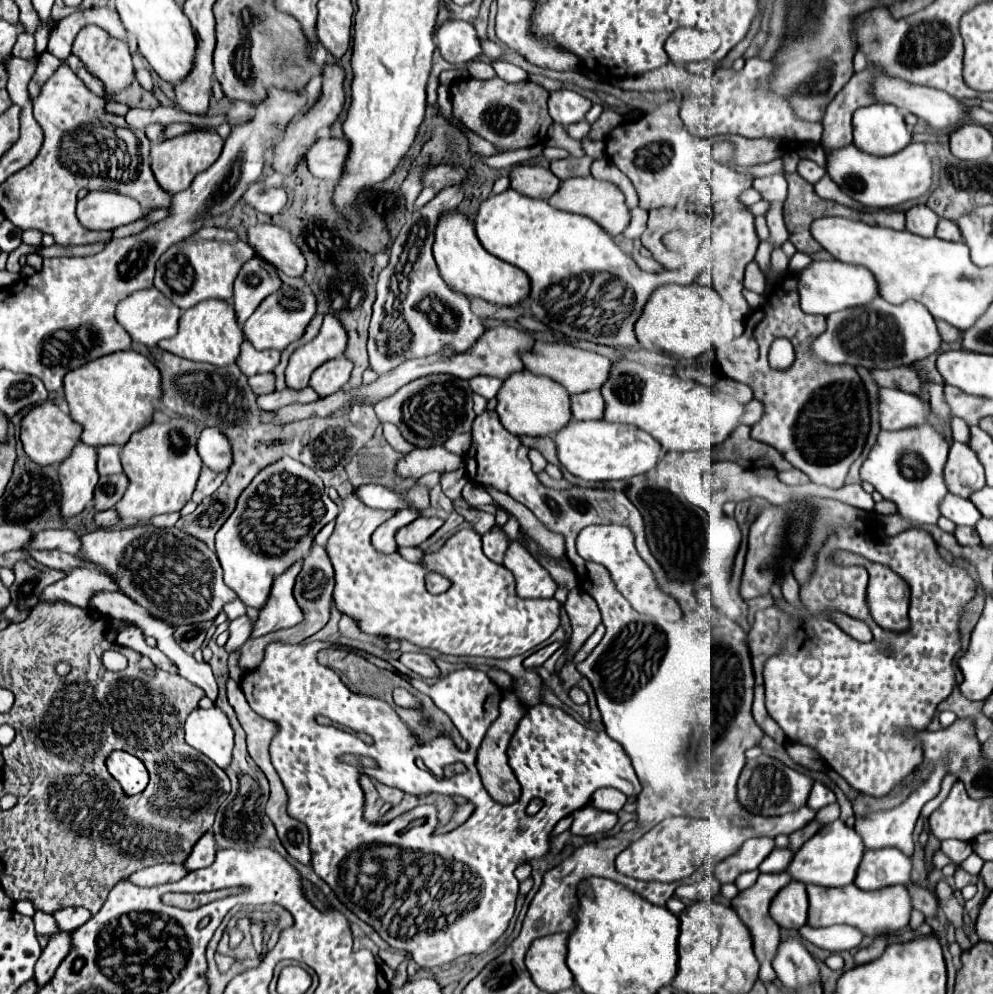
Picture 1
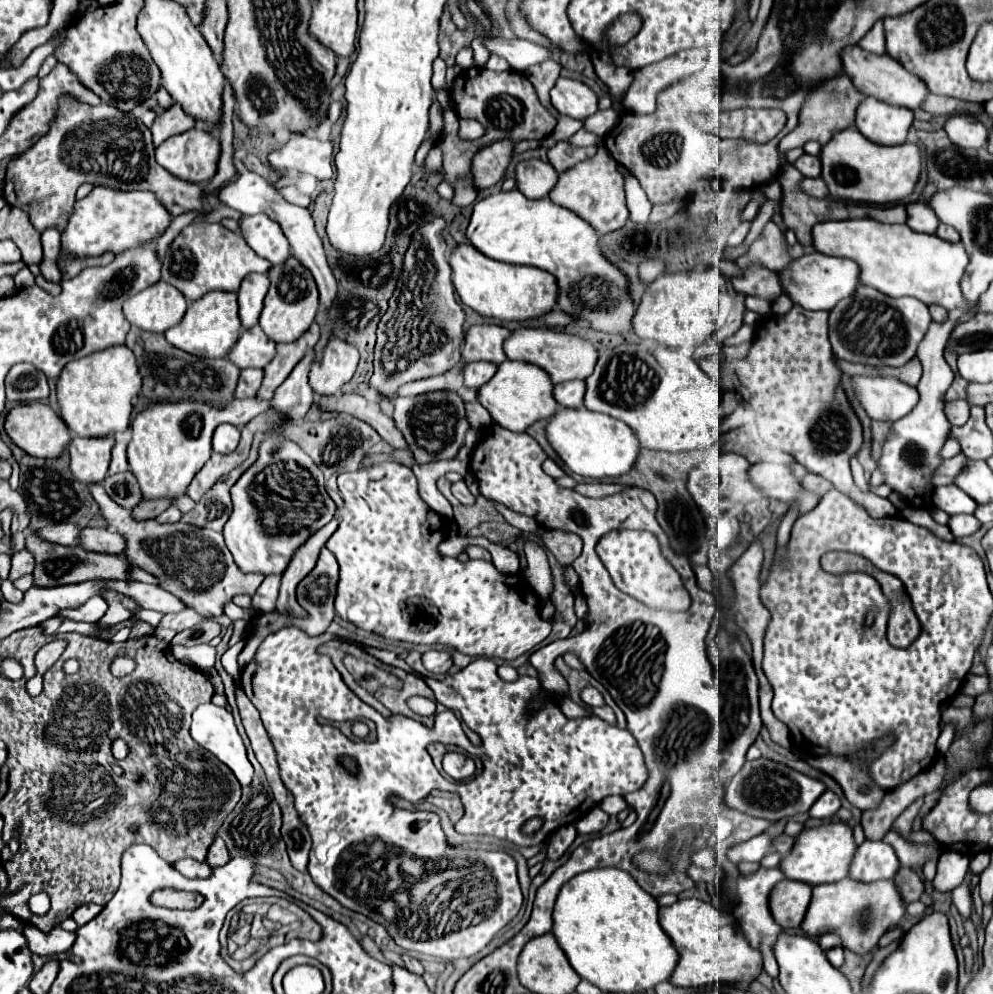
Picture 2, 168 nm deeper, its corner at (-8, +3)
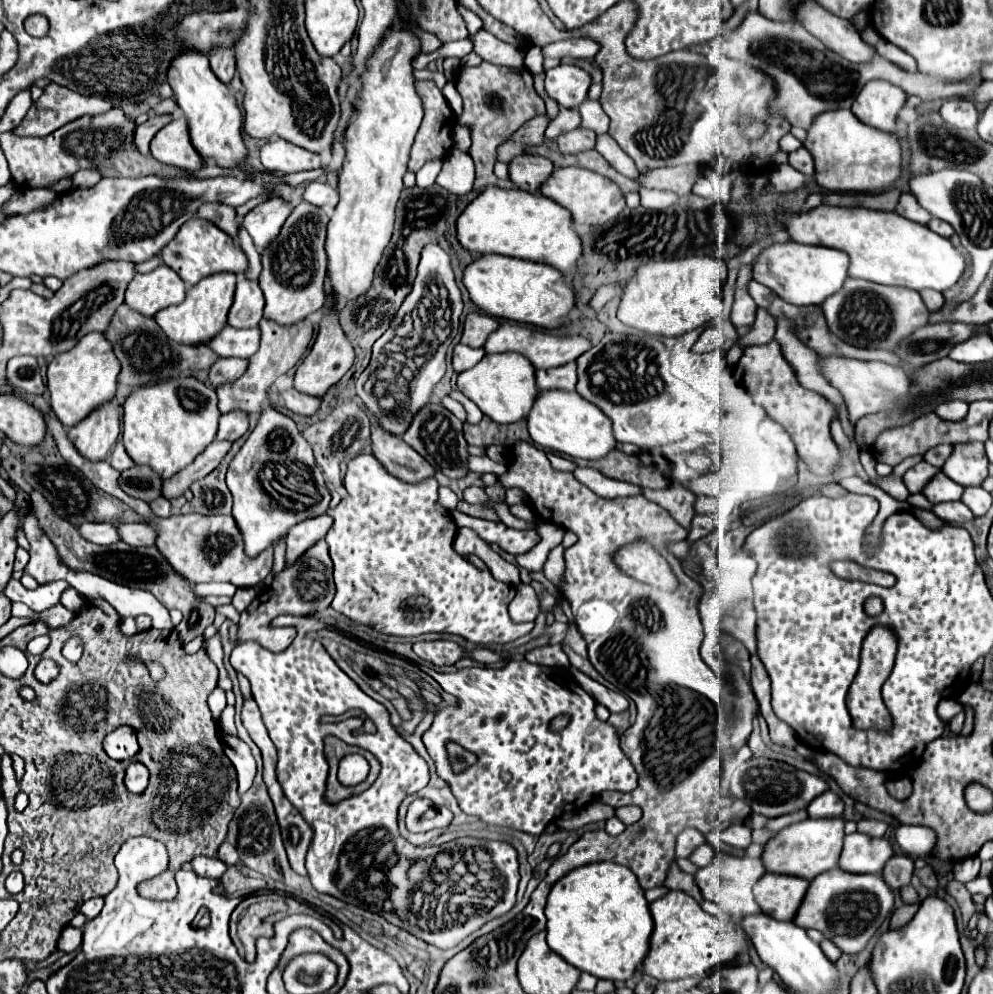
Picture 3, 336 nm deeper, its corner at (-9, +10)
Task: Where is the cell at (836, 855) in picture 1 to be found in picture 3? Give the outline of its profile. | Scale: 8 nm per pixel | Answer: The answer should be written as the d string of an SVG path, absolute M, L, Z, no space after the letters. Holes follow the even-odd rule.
M806 818L802 822L782 828L766 842L762 852L762 864L766 866L766 872L790 874L804 880L814 880L818 874L838 866L842 840L844 840L842 818L820 818L820 820Z

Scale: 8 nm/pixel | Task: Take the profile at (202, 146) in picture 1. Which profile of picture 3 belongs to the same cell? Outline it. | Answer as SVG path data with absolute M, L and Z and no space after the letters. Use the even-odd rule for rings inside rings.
M172 118L164 128L156 132L150 142L152 156L168 166L178 166L186 170L198 170L204 162L198 162L198 154L190 150L190 138L186 138L186 122Z

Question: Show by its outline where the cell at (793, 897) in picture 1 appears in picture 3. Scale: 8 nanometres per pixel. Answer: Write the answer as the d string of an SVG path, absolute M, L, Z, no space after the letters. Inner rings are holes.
M766 872L752 888L762 912L776 920L792 920L806 890L808 880L772 872Z

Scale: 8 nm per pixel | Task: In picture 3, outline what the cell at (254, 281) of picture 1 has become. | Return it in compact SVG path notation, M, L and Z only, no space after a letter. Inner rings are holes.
M238 276L234 304L228 312L228 324L234 328L256 328L262 318L264 296L258 282Z

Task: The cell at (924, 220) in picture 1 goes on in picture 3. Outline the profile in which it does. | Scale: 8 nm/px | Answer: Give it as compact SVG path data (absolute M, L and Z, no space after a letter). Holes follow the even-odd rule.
M902 194L900 200L898 200L898 206L896 206L896 214L908 218L908 220L914 220L918 224L928 224L928 220L932 218L928 210L924 210L918 200L912 196L912 194Z

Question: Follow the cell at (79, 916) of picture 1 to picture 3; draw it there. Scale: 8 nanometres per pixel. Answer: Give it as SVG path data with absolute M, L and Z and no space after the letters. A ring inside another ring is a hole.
M92 898L92 900L88 900L88 902L82 904L80 912L82 912L88 920L92 920L92 918L96 918L96 916L100 914L102 906L104 906L104 898Z

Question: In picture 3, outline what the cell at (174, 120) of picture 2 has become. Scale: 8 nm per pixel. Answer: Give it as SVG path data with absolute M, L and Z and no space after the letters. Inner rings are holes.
M150 116L144 124L136 126L134 130L134 148L140 152L140 154L148 154L148 144L150 140L154 138L154 134L170 120L170 116Z

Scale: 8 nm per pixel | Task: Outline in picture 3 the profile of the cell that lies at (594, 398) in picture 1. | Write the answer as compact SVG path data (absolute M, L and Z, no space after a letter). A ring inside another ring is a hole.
M568 362L566 366L556 366L550 370L536 370L534 378L540 390L574 390L576 362Z

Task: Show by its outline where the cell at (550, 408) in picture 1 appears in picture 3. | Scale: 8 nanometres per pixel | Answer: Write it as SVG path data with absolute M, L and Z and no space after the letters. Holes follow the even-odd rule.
M486 354L486 358L482 358L474 368L458 374L458 390L476 402L482 414L496 424L512 424L522 420L530 412L530 406L538 394L534 368L520 354Z

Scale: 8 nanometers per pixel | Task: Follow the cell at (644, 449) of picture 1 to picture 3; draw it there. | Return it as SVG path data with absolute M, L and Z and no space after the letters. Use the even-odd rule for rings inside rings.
M546 390L538 392L532 410L526 416L526 426L530 438L542 448L568 454L572 458L596 460L614 450L614 436L610 430L610 420L592 404L586 402L578 392L566 390Z

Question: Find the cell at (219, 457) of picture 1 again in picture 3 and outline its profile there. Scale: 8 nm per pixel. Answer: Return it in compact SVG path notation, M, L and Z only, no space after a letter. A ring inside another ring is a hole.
M234 410L234 412L228 412L228 414L222 414L220 418L220 428L218 428L218 434L216 438L218 440L238 440L246 430L248 430L248 414L242 412L242 410Z

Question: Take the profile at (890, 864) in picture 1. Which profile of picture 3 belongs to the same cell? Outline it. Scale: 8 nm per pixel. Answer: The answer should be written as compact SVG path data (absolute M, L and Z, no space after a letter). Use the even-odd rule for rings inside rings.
M854 832L844 838L838 864L844 872L852 874L880 874L882 866L892 854L894 852L888 840Z

